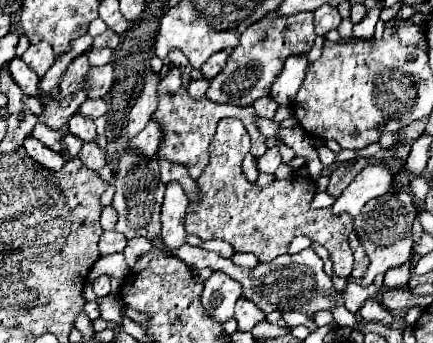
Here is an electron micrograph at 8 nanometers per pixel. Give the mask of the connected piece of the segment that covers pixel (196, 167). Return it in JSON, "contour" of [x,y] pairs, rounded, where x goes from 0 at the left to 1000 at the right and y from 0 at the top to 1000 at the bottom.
{"contour":[[[402,192],[393,198],[388,216],[370,222],[365,233],[365,315],[351,332],[351,350],[360,350],[374,373],[374,414],[365,426],[365,449],[356,455],[360,472],[411,472],[420,484],[434,490],[434,507],[453,525],[467,501],[467,490],[483,472],[480,429],[485,408],[499,385],[499,362],[503,350],[513,350],[517,338],[527,344],[550,344],[564,356],[577,402],[582,402],[582,455],[596,461],[614,443],[614,402],[596,385],[596,373],[582,362],[582,344],[591,338],[582,309],[540,309],[540,303],[499,303],[480,286],[467,292],[443,292],[430,268],[430,257],[420,257],[420,233],[416,233],[416,198]]]}

